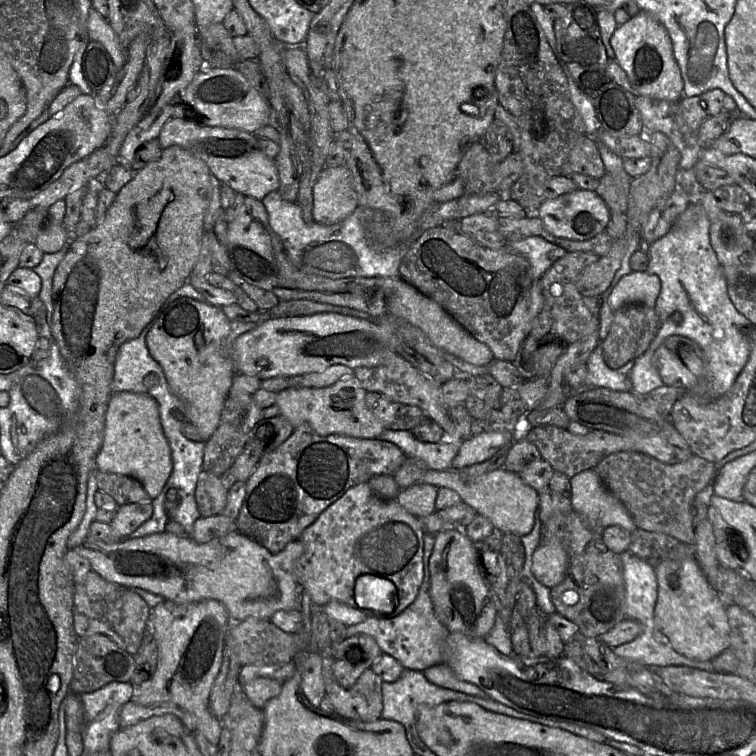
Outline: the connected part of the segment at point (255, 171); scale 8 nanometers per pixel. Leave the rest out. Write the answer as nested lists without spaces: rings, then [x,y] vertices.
[[[170,118],[163,125],[157,139],[162,149],[177,145],[195,154],[206,163],[210,173],[220,183],[230,186],[236,193],[262,201],[268,193],[279,189],[279,177],[275,160],[267,157],[257,147],[257,139],[252,133],[234,128],[208,127],[195,120]]]

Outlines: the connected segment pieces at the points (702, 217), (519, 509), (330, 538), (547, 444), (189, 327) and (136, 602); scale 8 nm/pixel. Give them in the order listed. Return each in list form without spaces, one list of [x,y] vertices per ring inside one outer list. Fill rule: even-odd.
[[[694,201],[680,215],[673,228],[648,248],[649,265],[646,272],[657,275],[661,282],[654,307],[661,326],[647,351],[635,359],[631,380],[632,391],[637,394],[649,395],[664,385],[659,371],[653,365],[653,356],[663,341],[672,335],[687,337],[700,345],[713,396],[721,396],[732,387],[749,359],[747,331],[754,325],[738,312],[729,298],[723,268],[711,246],[710,225],[711,220],[702,204]],[[675,313],[683,316],[680,324],[672,320]]]
[[[505,468],[483,474],[473,481],[463,479],[456,470],[428,469],[417,483],[456,491],[463,502],[474,508],[478,515],[488,518],[501,533],[510,532],[522,537],[534,527],[535,512],[539,508],[538,492],[524,482],[518,474],[509,472]]]
[[[363,482],[348,489],[303,531],[298,540],[303,544],[304,552],[294,565],[294,574],[302,591],[307,593],[315,604],[324,607],[331,601],[338,601],[357,609],[360,609],[354,599],[357,578],[373,575],[386,579],[395,586],[394,609],[390,615],[381,615],[367,609],[360,610],[368,618],[394,617],[410,606],[419,593],[424,577],[424,534],[418,517],[405,510],[396,499],[380,498],[371,490],[368,482]]]
[[[539,426],[529,428],[526,431],[525,438],[538,448],[541,457],[555,471],[565,474],[568,478],[572,478],[579,472],[594,469],[599,462],[610,454],[620,451],[633,451],[633,442],[629,438],[601,430],[591,430],[585,434],[578,434],[556,426]]]
[[[182,297],[166,305],[146,336],[150,355],[162,367],[173,394],[185,403],[187,420],[198,429],[201,441],[205,442],[219,425],[226,397],[236,375],[233,361],[224,349],[224,341],[230,331],[230,320],[222,308],[205,301]]]
[[[94,570],[89,571],[83,581],[75,585],[73,605],[75,633],[79,637],[94,633],[106,635],[131,655],[138,651],[142,635],[148,627],[150,610],[139,594],[130,588],[105,580]]]

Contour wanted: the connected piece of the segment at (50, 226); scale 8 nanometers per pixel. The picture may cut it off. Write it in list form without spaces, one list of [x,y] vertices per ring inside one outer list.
[[[64,199],[53,203],[48,208],[46,223],[35,241],[35,245],[43,254],[55,253],[68,246],[73,234],[63,225],[65,211]]]

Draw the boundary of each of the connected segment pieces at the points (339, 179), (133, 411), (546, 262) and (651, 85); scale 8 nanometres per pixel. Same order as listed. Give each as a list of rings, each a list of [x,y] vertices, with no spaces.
[[[325,167],[313,186],[313,220],[333,225],[351,215],[358,207],[358,196],[352,187],[347,167]]]
[[[130,391],[113,392],[108,402],[104,438],[101,449],[96,456],[95,471],[133,477],[142,483],[146,492],[154,499],[161,493],[172,470],[171,448],[161,425],[159,405],[156,399],[145,393]]]
[[[540,236],[508,242],[507,245],[510,250],[528,259],[533,280],[540,279],[554,262],[567,253],[565,249]]]
[[[640,11],[614,31],[611,46],[615,59],[626,72],[632,93],[638,96],[677,101],[684,96],[684,82],[673,54],[673,46],[666,28],[651,14]]]

